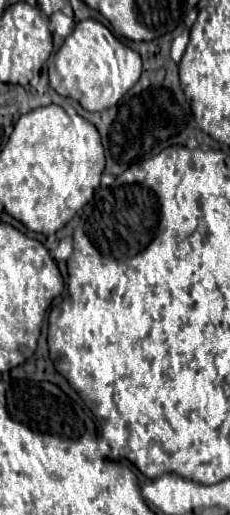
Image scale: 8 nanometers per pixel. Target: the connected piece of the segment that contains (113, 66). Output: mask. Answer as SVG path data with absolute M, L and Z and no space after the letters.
M95 19L79 21L55 53L53 61L57 73L61 75L65 95L75 99L87 111L103 111L113 107L139 81L141 75L141 57Z

